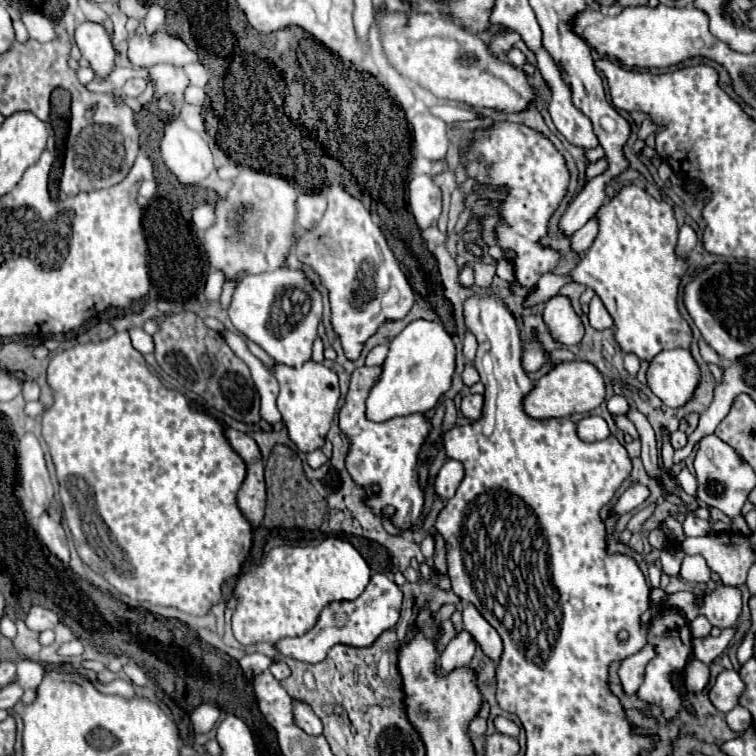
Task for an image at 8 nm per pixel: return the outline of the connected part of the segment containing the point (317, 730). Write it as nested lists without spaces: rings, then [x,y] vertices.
[[[293,702],[293,704],[295,704],[295,722],[297,722],[297,726],[303,732],[307,732],[309,736],[321,736],[323,734],[323,724],[311,712],[311,708],[307,708],[307,704],[303,704],[303,702]]]

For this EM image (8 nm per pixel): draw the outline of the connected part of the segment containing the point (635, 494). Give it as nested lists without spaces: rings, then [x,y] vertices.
[[[633,484],[633,486],[629,486],[623,494],[621,494],[621,498],[615,502],[615,506],[609,510],[609,514],[611,516],[619,516],[619,514],[625,514],[625,512],[631,512],[631,510],[635,510],[641,502],[645,502],[649,498],[649,488],[647,486],[643,486],[643,484]]]

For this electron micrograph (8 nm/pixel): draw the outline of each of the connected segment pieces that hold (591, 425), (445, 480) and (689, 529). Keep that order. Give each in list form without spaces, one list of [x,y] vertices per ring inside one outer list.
[[[587,416],[587,418],[579,420],[575,424],[575,430],[583,442],[597,442],[597,440],[605,440],[609,436],[607,422],[601,416]]]
[[[447,460],[433,484],[439,500],[449,500],[451,496],[455,496],[459,480],[463,480],[463,466],[457,460]]]
[[[687,512],[687,518],[683,522],[683,532],[685,532],[685,536],[707,536],[707,534],[715,534],[715,530],[711,528],[709,520],[697,518],[697,516],[693,516],[693,512]]]

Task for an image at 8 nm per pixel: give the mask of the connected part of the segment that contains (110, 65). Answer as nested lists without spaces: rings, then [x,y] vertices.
[[[83,20],[77,24],[75,42],[81,50],[81,56],[89,60],[89,66],[95,72],[95,80],[105,80],[115,68],[115,52],[105,28],[95,22]]]

